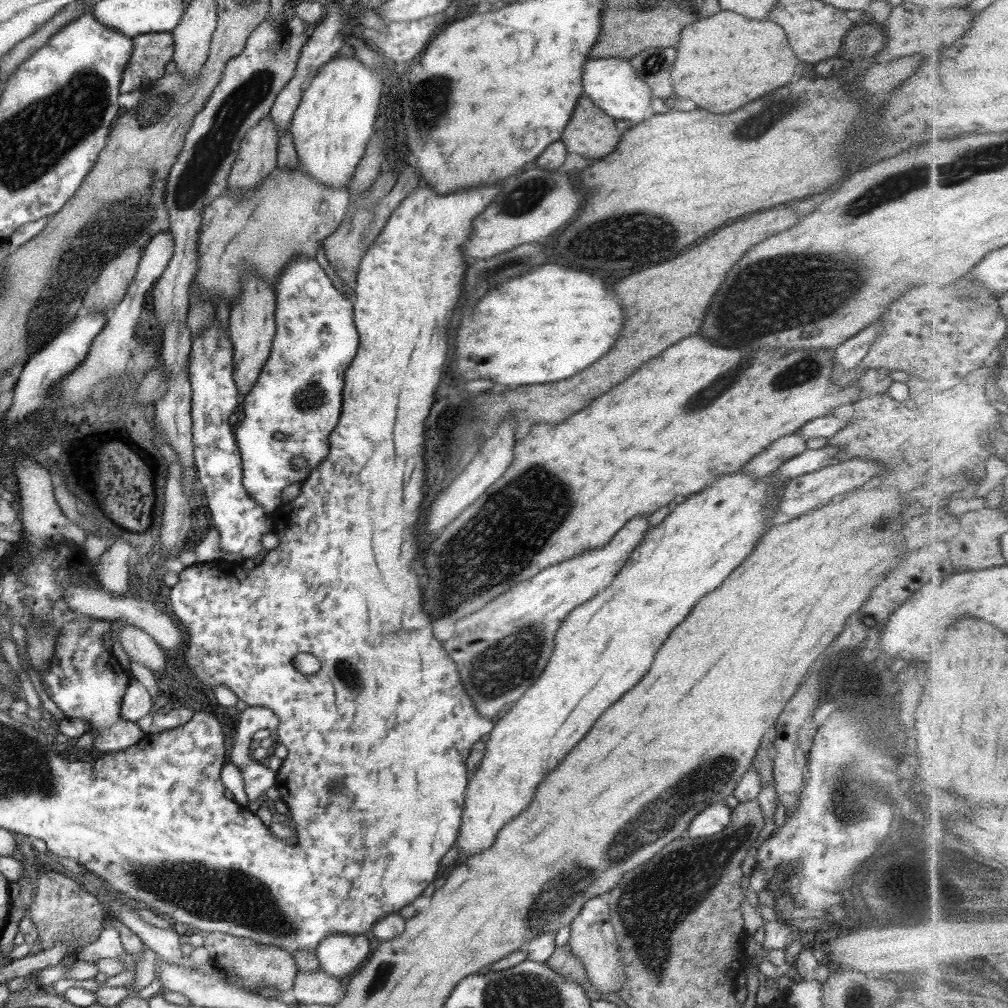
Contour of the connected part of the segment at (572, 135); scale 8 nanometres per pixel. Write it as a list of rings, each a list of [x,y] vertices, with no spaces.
[[[590,98],[577,99],[569,122],[561,134],[566,152],[583,158],[603,158],[617,146],[619,134],[613,118],[597,110]]]

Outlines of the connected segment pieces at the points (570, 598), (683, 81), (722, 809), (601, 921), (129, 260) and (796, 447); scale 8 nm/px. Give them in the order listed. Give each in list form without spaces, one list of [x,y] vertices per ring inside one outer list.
[[[645,514],[629,518],[605,545],[583,550],[571,560],[547,566],[529,580],[507,590],[507,594],[503,592],[475,614],[455,622],[453,635],[441,642],[441,646],[455,662],[461,686],[471,698],[477,714],[489,719],[501,714],[501,706],[512,705],[535,682],[549,660],[555,631],[567,613],[611,584],[650,527],[647,519]]]
[[[719,12],[711,18],[703,18],[695,24],[689,24],[681,30],[677,44],[677,58],[673,62],[673,72],[671,72],[671,88],[675,82],[675,94],[683,98],[693,98],[697,104],[703,104],[699,98],[741,98],[739,100],[711,100],[711,110],[707,112],[733,112],[735,108],[753,102],[761,94],[767,94],[779,86],[785,86],[789,78],[793,76],[793,68],[799,64],[799,60],[793,56],[785,34],[781,26],[773,22],[759,22],[759,20],[747,20],[740,14],[731,14],[731,12]]]
[[[723,802],[711,804],[690,820],[686,836],[701,838],[719,833],[728,825],[731,810]]]
[[[605,897],[591,898],[583,904],[579,914],[569,924],[569,938],[567,945],[571,953],[579,959],[589,983],[595,991],[603,994],[619,996],[619,989],[625,981],[625,972],[619,956],[619,944],[613,932],[613,926],[609,922],[609,908]]]
[[[139,244],[120,249],[117,257],[105,263],[93,285],[87,288],[80,307],[80,313],[105,311],[123,299],[127,288],[133,281],[140,260]]]
[[[796,432],[779,436],[767,445],[761,453],[749,459],[740,471],[751,478],[769,476],[783,462],[805,450],[805,440]]]

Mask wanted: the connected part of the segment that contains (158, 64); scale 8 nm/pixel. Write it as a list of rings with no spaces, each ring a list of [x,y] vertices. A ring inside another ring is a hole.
[[[155,32],[132,38],[133,50],[124,67],[119,92],[142,90],[165,74],[165,66],[173,57],[173,34]]]

